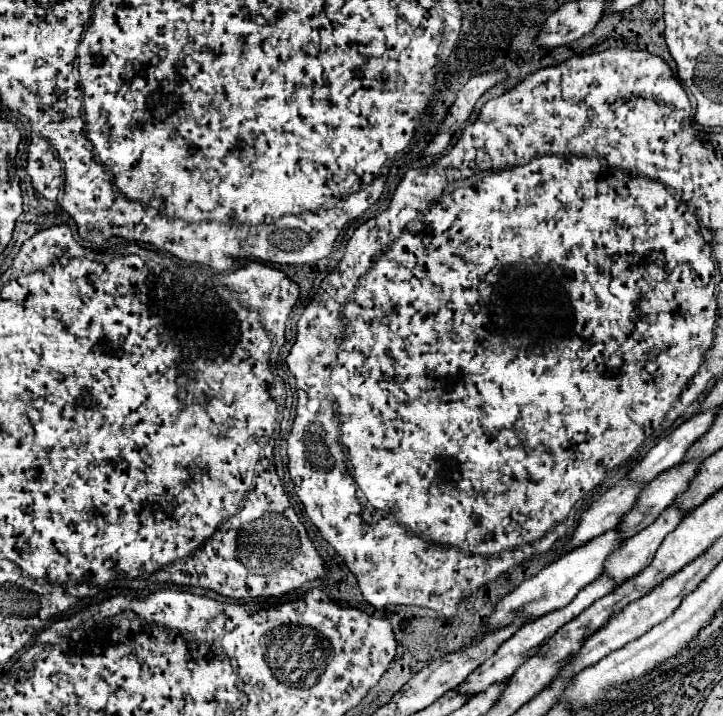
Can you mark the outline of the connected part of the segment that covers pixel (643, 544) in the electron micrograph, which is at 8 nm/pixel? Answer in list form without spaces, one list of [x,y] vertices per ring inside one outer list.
[[[668,507],[650,527],[642,529],[634,537],[626,539],[626,543],[622,543],[622,551],[610,557],[610,563],[606,563],[604,571],[610,579],[614,579],[616,587],[622,585],[626,579],[638,575],[654,559],[656,549],[660,547],[664,537],[676,529],[682,517],[684,515],[676,507]]]

